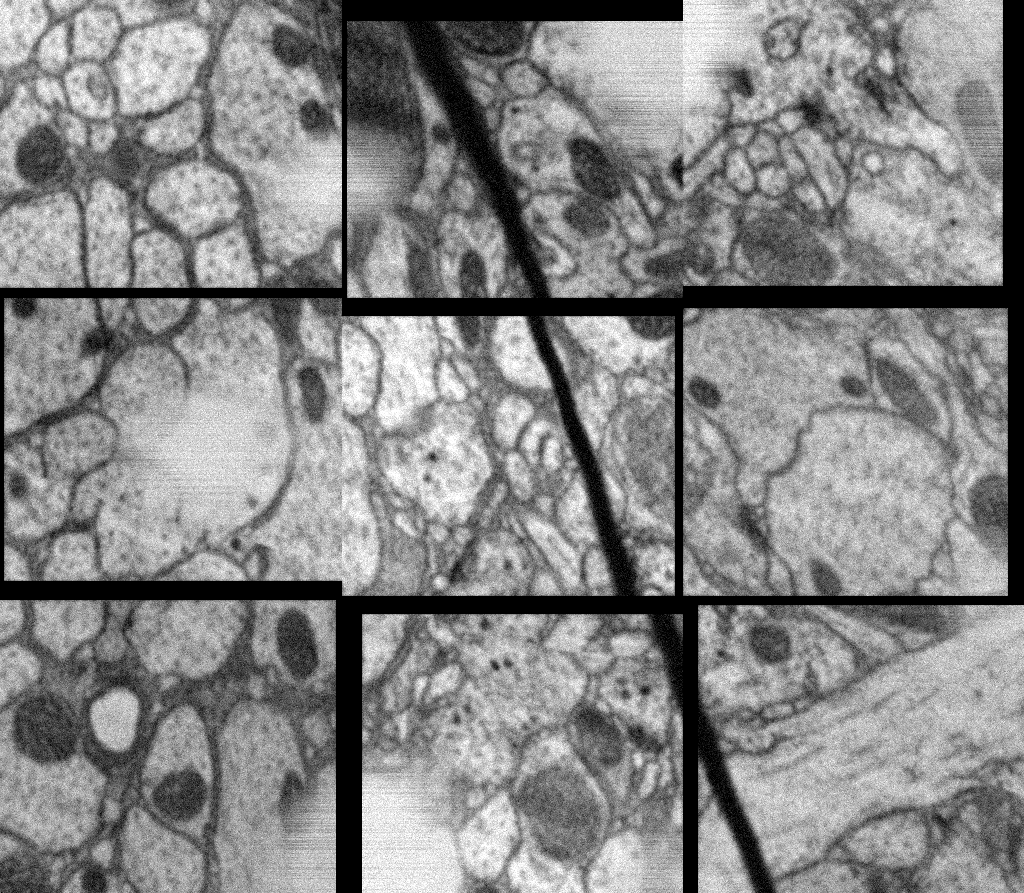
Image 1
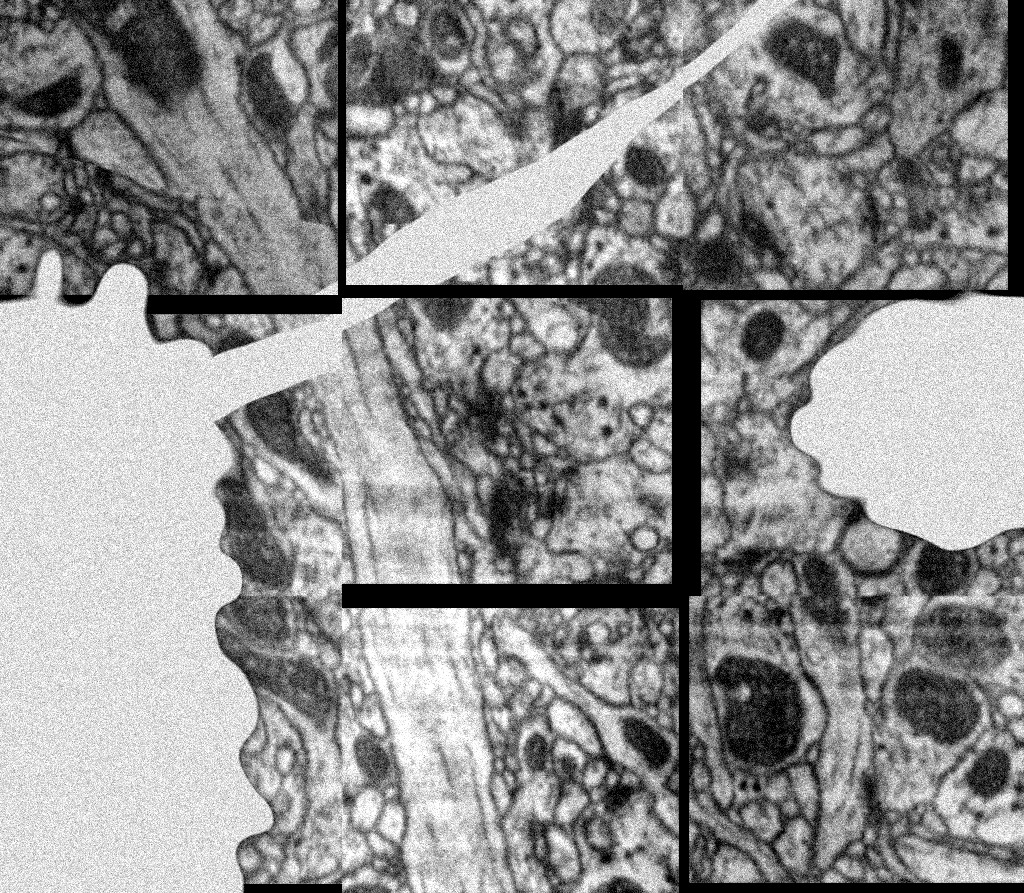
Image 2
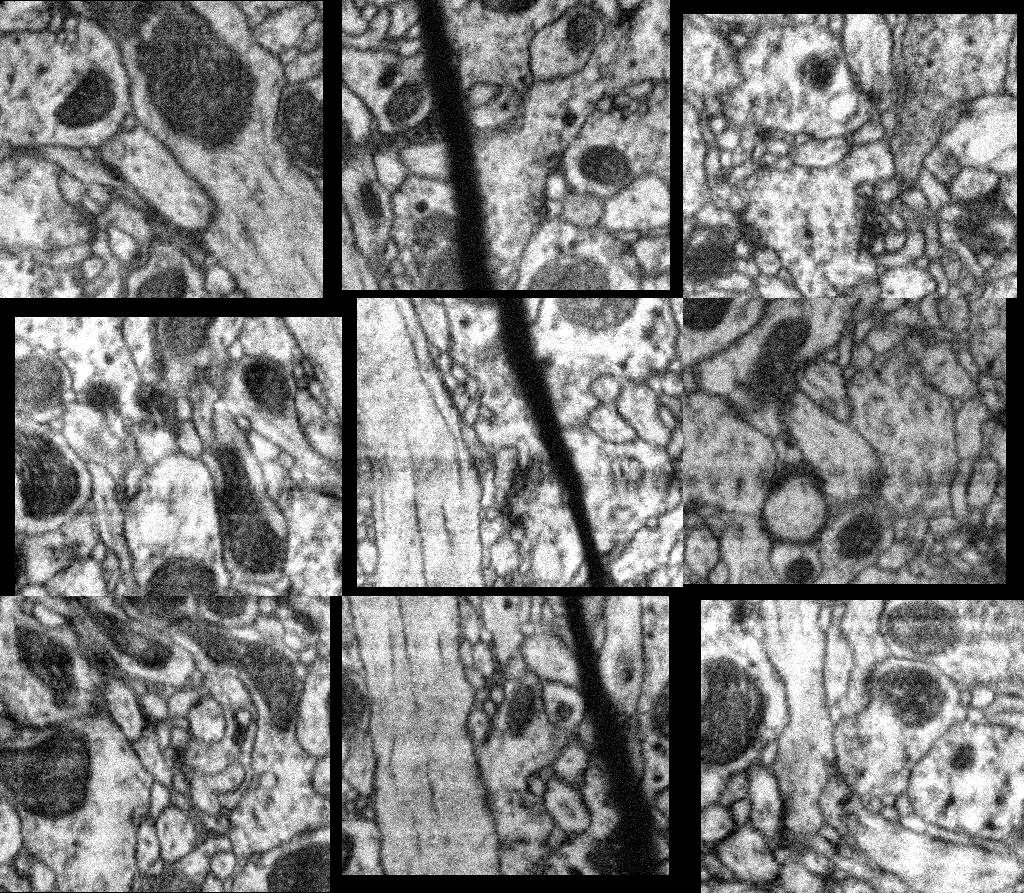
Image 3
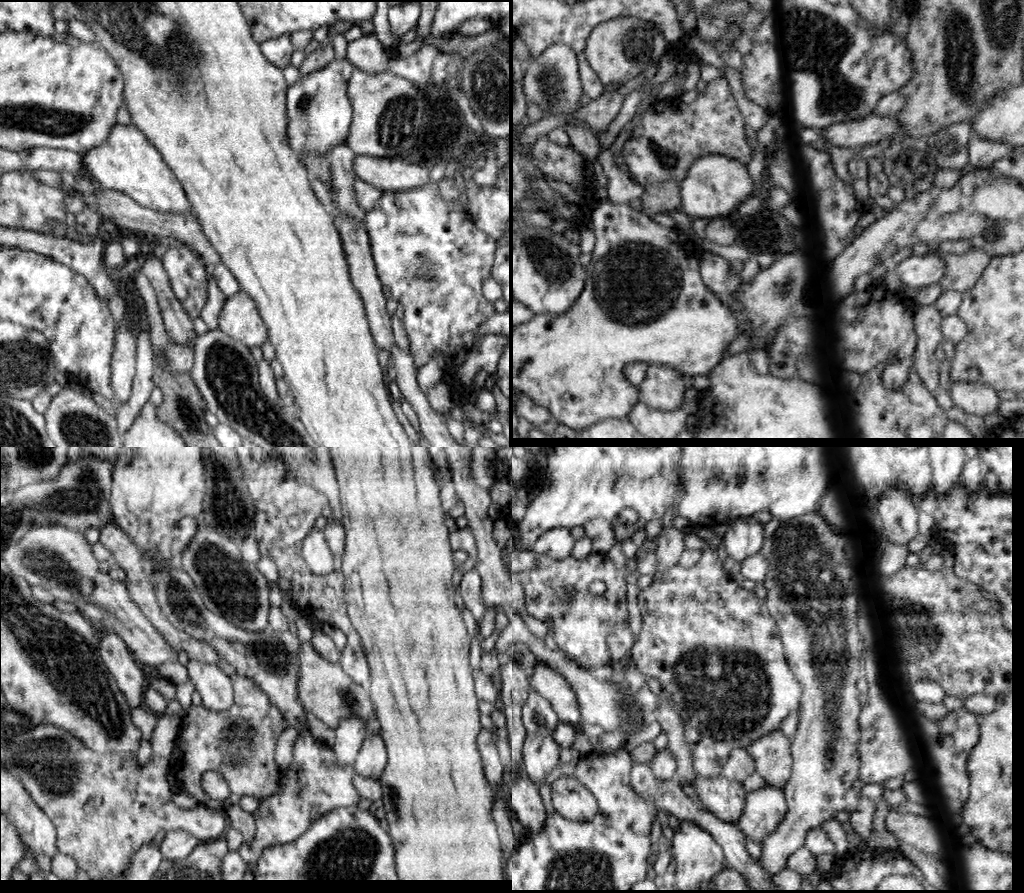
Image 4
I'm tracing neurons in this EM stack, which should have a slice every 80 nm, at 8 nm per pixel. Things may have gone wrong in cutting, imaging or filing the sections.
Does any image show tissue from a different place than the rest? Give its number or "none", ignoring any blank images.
1

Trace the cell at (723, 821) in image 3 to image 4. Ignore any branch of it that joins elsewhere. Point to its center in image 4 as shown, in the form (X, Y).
(724, 798)

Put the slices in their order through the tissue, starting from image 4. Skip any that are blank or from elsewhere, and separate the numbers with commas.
4, 2, 3

